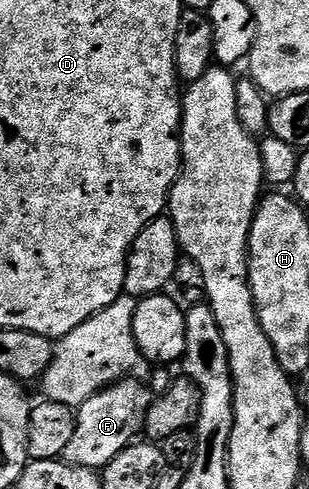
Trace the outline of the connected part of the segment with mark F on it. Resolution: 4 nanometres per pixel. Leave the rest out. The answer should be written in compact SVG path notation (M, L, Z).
M132 379L119 380L80 405L76 412L74 434L62 457L64 463L102 470L123 448L127 448L141 435L148 407L154 397L147 383L139 384Z

